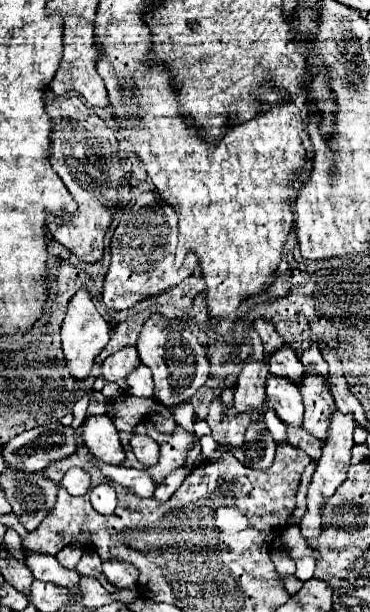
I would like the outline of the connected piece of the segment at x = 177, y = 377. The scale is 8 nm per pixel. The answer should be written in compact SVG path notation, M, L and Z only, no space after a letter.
M153 313L141 327L137 351L139 351L139 359L145 365L149 365L153 371L155 397L167 407L191 399L193 393L209 377L209 359L205 347L193 335L189 321L169 319L163 317L161 313Z

